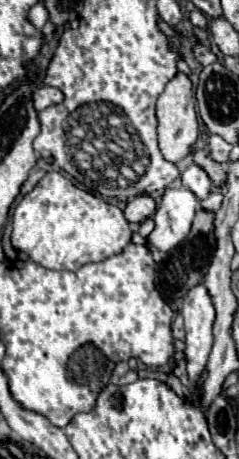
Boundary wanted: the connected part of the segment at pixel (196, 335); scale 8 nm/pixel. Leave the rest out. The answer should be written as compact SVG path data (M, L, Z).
M204 283L192 287L182 305L184 327L186 327L186 361L188 361L188 377L196 381L206 367L208 355L212 351L212 327L216 319L214 303L204 287Z

